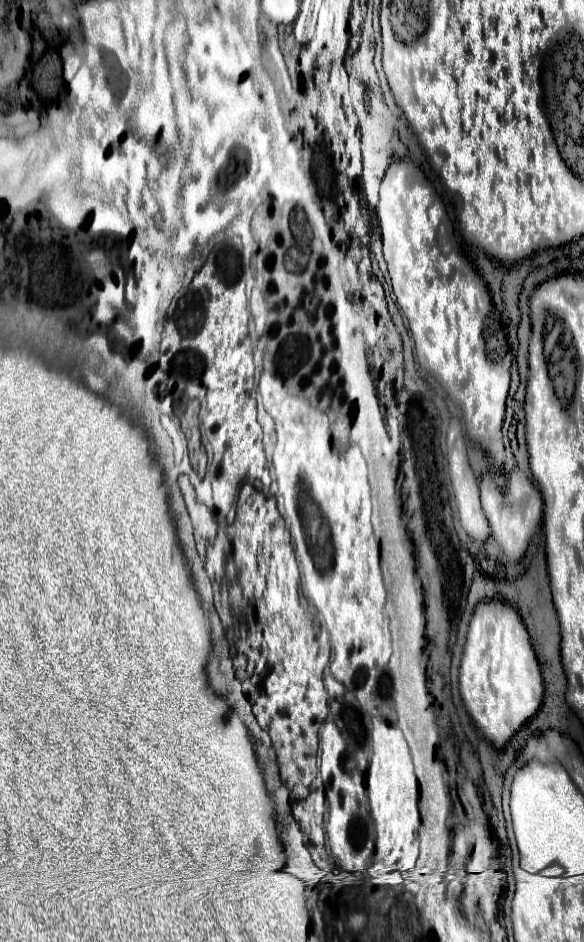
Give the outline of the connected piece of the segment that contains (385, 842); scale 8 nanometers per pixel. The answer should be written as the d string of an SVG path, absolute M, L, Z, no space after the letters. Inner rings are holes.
M374 716L372 720L372 756L366 776L366 792L370 812L376 824L376 852L372 858L372 866L368 874L384 874L384 872L408 872L414 870L420 844L418 844L418 828L420 828L420 812L418 812L418 780L414 774L410 750L402 730L382 716Z

